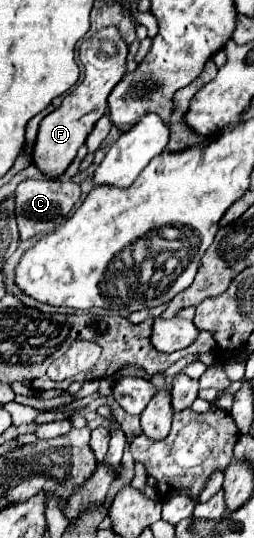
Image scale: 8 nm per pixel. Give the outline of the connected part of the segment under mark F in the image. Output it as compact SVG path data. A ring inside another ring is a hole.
M115 26L103 28L91 38L83 40L79 48L79 60L85 66L85 80L63 98L61 106L47 114L39 124L37 142L33 148L33 162L37 168L41 168L49 178L55 178L67 170L67 166L73 162L79 146L85 142L89 132L93 130L95 122L107 112L107 98L115 84L125 76L127 72L127 52L129 46L121 38L119 30Z

